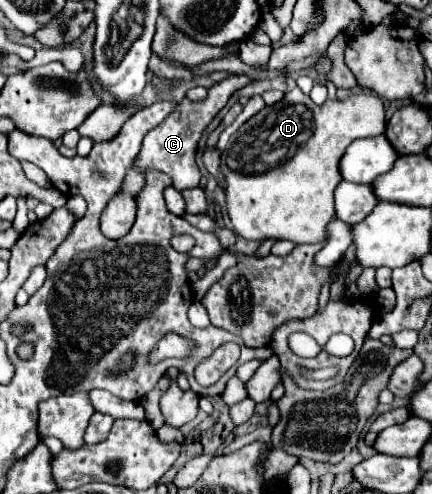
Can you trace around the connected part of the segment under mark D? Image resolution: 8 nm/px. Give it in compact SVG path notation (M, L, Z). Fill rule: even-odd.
M295 87L293 91L287 91L285 97L279 103L275 103L273 107L263 107L255 117L251 117L245 125L241 125L241 129L233 135L235 143L227 151L221 153L221 173L227 179L225 195L227 195L227 209L229 209L229 217L231 217L231 223L233 223L233 231L239 237L253 239L253 241L265 241L265 239L273 239L273 237L275 239L289 239L289 241L293 241L297 245L299 243L321 243L321 241L325 241L325 225L329 225L329 221L335 219L333 191L343 181L343 177L339 173L339 161L341 161L345 149L355 139L365 139L365 137L373 137L373 135L381 135L381 133L385 133L385 107L383 107L383 101L377 95L349 95L343 101L327 99L323 105L315 105L299 87ZM261 161L275 161L277 167L267 169L267 165L261 163Z

